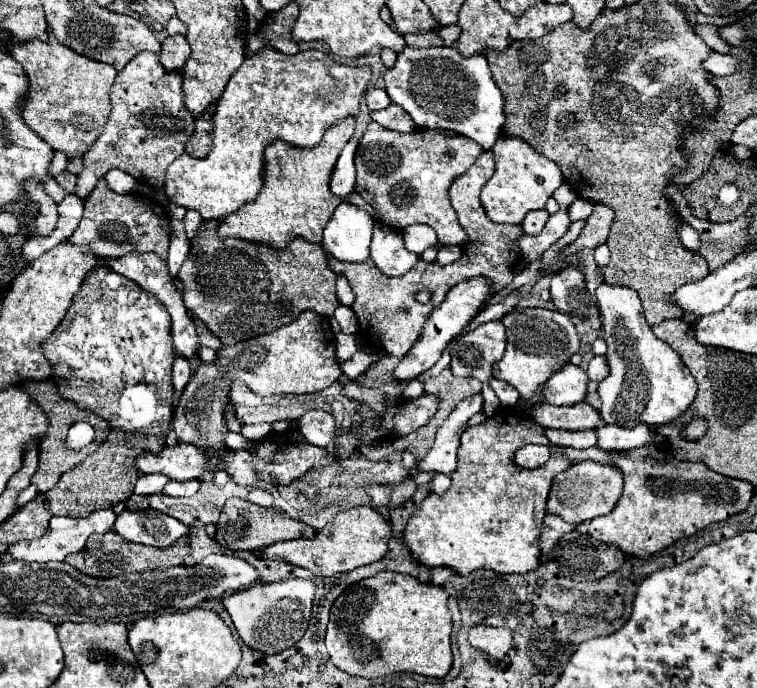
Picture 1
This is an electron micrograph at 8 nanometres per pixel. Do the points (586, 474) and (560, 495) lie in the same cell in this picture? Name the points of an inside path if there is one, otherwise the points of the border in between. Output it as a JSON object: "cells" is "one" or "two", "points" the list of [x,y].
{"cells":"one","points":[[575,488]]}

